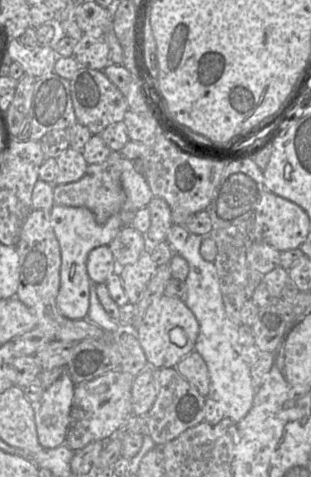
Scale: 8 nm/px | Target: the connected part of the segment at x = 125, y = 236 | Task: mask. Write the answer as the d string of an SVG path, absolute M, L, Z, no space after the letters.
M123 225L108 247L118 266L126 266L135 263L145 251L145 237L131 225Z

